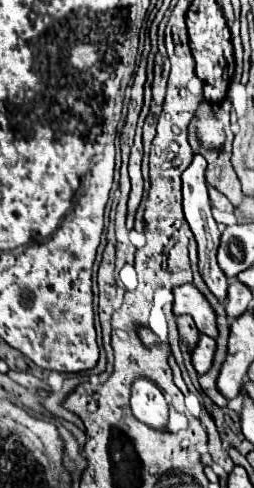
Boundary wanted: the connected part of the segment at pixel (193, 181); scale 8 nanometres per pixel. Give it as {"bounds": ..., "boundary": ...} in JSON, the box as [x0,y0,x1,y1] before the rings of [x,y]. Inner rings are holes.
{"bounds":[183,154,227,302],"boundary":[[[197,154],[193,158],[193,162],[189,164],[189,168],[183,172],[183,212],[185,212],[185,220],[191,226],[191,232],[195,234],[195,242],[197,242],[197,256],[199,256],[199,272],[207,284],[207,288],[215,294],[215,298],[219,302],[225,300],[227,296],[227,278],[223,278],[223,272],[219,270],[219,264],[215,262],[215,250],[219,246],[219,228],[217,222],[211,216],[211,202],[209,202],[209,194],[207,194],[207,182],[205,182],[205,168],[207,162],[201,154]]]}

